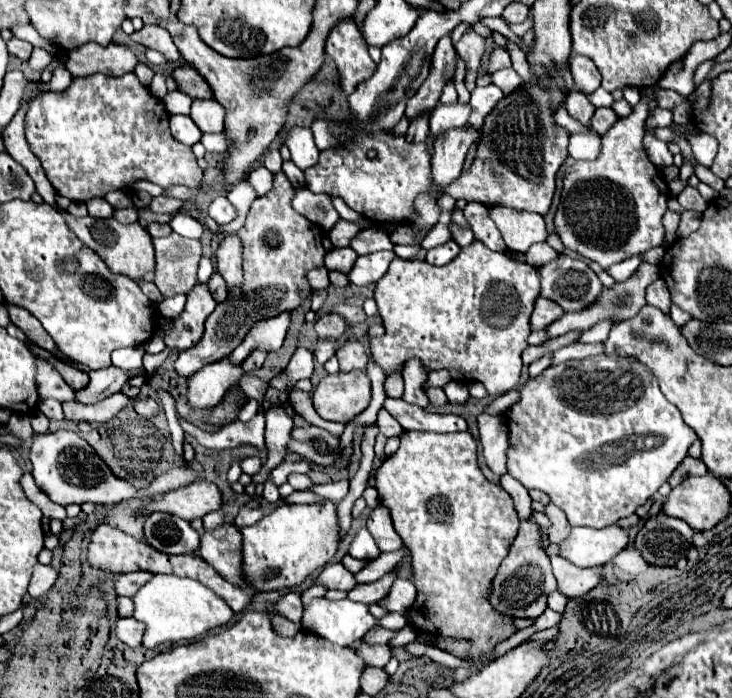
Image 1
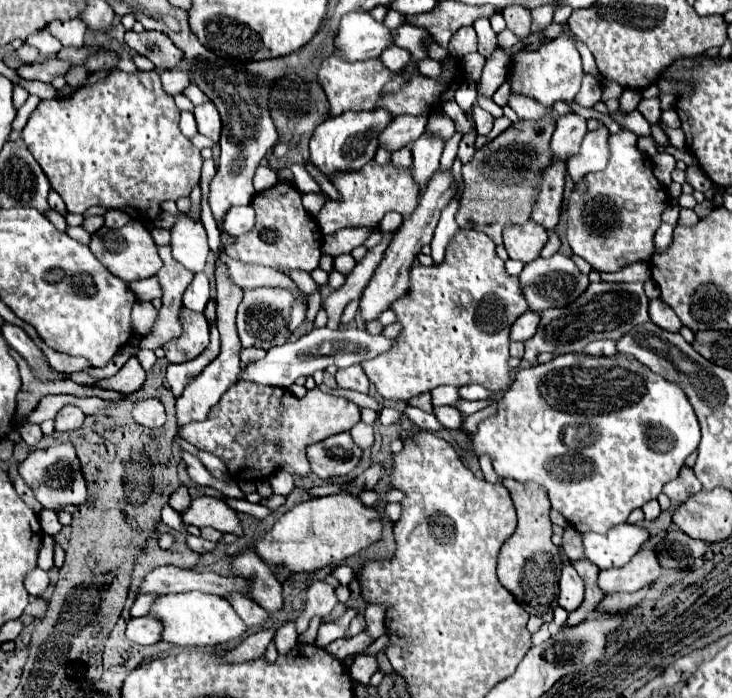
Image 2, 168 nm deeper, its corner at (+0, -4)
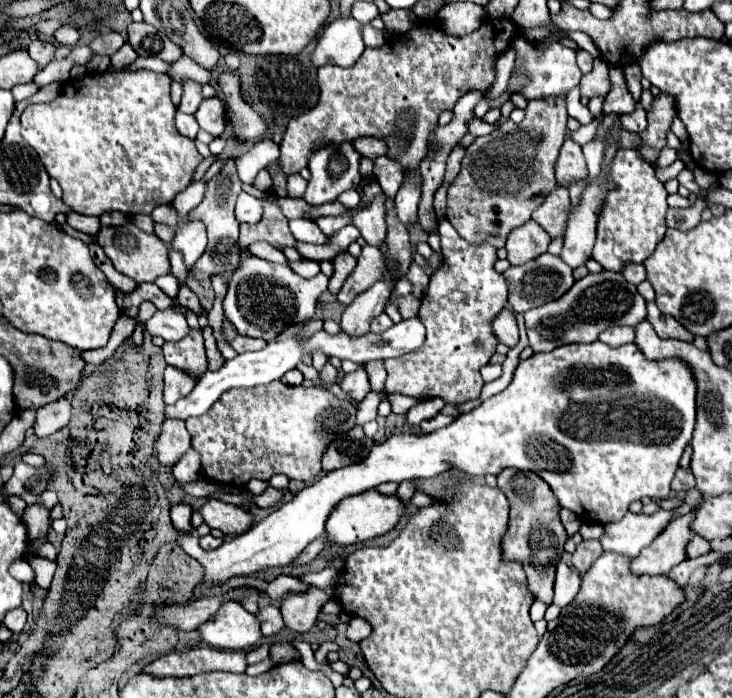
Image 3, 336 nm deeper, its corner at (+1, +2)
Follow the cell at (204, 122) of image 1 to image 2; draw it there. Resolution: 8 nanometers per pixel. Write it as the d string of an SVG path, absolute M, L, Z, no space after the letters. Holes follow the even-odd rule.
M206 101L198 107L194 107L194 117L198 123L198 131L214 141L220 139L220 129L222 129L222 121L218 117L218 109L214 109L212 101Z

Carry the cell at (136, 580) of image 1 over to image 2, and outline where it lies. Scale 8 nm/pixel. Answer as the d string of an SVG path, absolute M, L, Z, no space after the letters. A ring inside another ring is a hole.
M164 565L150 571L144 577L138 589L138 595L146 595L146 593L168 595L168 593L180 593L180 591L202 591L202 593L214 593L220 597L226 597L232 591L240 591L246 595L246 581L236 577L222 577L212 571L198 573L194 569Z

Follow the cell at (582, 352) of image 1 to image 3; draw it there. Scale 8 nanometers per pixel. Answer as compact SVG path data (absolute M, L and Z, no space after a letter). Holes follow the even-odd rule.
M611 327L611 329L605 329L601 335L599 335L599 341L607 343L607 345L613 345L613 347L619 347L619 345L625 345L625 343L631 343L635 339L635 329L633 327Z

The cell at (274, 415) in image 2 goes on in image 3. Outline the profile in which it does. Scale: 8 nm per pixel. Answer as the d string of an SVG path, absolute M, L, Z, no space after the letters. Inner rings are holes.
M273 381L265 387L233 387L213 403L213 407L201 415L185 421L191 435L193 449L201 455L201 475L221 485L243 487L251 479L269 481L273 475L283 473L295 481L313 481L321 473L321 457L337 431L349 431L355 427L355 405L337 399L331 391L321 387L291 387L281 381Z

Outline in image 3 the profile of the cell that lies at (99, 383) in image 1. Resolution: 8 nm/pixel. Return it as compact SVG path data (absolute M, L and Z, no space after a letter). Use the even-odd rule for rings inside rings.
M59 399L57 403L49 403L35 413L35 437L47 437L65 427L71 419L71 403L67 399Z

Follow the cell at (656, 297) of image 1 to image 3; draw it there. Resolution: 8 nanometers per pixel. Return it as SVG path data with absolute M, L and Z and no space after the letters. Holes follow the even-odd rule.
M653 301L647 303L647 311L649 311L647 321L653 325L653 329L661 339L681 339L681 341L693 343L695 335L689 333L685 327L681 327L681 323L677 323L671 315L661 315L661 311Z

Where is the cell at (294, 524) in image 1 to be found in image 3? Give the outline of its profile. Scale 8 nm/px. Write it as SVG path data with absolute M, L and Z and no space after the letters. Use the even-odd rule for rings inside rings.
M371 489L361 495L345 497L329 515L325 531L327 531L331 543L337 543L337 545L361 543L361 541L373 539L377 535L389 533L399 523L403 513L405 513L405 503L397 495L381 495L379 491Z

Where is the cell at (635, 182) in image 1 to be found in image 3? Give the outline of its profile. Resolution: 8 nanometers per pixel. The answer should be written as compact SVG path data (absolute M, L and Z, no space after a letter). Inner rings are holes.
M633 149L617 151L615 161L611 163L611 177L615 181L615 189L609 191L607 203L599 215L593 259L603 269L619 273L629 263L643 263L663 239L667 231L667 191L663 183L657 181L655 169Z

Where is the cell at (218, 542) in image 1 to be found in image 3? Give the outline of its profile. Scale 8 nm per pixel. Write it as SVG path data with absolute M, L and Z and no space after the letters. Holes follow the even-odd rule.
M309 587L305 593L285 595L281 603L281 615L285 625L291 631L307 633L327 601L329 601L327 593L319 587Z

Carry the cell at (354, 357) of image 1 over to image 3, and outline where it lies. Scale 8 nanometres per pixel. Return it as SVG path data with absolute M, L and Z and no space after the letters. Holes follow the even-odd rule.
M357 369L353 373L347 373L343 377L343 381L339 383L339 387L343 389L343 393L347 393L355 403L363 401L365 395L371 391L371 385L369 385L369 379L367 379L367 373L365 369Z

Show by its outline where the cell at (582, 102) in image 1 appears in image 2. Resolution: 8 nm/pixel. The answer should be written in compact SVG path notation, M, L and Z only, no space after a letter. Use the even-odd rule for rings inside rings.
M576 113L558 117L554 137L550 143L554 157L562 157L562 161L566 161L566 157L570 157L570 153L574 153L574 149L578 149L582 137L586 133L588 133L588 127L586 127L584 117L576 115Z

